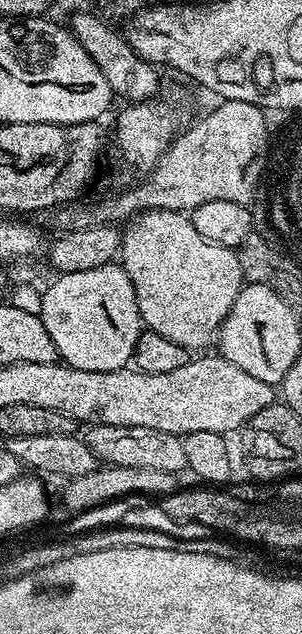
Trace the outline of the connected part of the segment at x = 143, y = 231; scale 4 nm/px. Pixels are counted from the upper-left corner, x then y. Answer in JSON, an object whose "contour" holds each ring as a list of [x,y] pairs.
{"contour":[[[151,210],[128,221],[121,237],[119,263],[137,288],[142,325],[148,331],[163,334],[163,338],[171,338],[171,342],[190,350],[205,350],[212,340],[214,343],[220,333],[221,323],[227,318],[243,287],[240,261],[236,255],[231,254],[227,246],[215,246],[215,242],[207,242],[207,238],[200,236],[199,230],[195,230],[184,212]]]}

